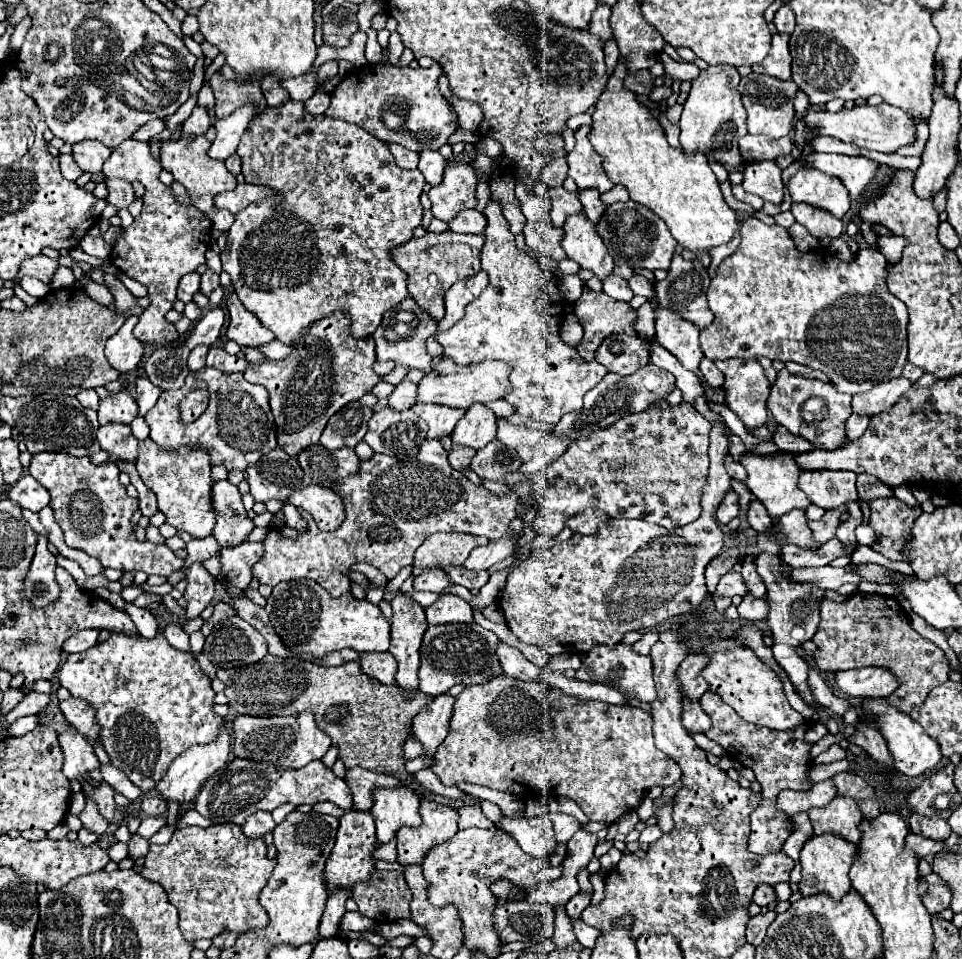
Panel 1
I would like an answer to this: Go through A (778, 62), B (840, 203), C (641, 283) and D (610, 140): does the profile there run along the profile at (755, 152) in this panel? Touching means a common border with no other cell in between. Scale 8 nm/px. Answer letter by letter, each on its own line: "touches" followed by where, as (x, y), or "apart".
A: apart
B: apart
C: apart
D: apart

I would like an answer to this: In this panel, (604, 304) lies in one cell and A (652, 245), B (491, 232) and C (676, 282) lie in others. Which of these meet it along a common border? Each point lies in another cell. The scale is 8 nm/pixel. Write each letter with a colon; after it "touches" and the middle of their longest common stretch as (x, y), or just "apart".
A: apart
B: touches (581, 356)
C: apart

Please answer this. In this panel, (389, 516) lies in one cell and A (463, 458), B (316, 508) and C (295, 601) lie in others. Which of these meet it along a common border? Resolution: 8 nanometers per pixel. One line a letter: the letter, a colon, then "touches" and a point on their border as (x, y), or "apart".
A: touches (450, 464)
B: touches (316, 521)
C: touches (316, 582)

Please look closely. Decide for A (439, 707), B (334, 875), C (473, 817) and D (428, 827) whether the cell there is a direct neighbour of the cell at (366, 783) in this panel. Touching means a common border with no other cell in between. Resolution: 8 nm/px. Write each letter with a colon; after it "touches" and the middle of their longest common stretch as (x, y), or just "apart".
A: apart
B: touches (360, 810)
C: apart
D: apart

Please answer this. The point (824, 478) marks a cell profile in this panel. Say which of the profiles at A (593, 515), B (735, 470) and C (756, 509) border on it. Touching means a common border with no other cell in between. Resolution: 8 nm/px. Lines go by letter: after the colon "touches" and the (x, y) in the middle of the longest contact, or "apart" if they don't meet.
A: apart
B: apart
C: apart

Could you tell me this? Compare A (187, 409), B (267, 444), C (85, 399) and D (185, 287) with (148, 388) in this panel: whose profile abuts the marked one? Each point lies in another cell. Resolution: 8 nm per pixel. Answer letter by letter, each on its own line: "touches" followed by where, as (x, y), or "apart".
A: apart
B: touches (154, 405)
C: apart
D: apart

